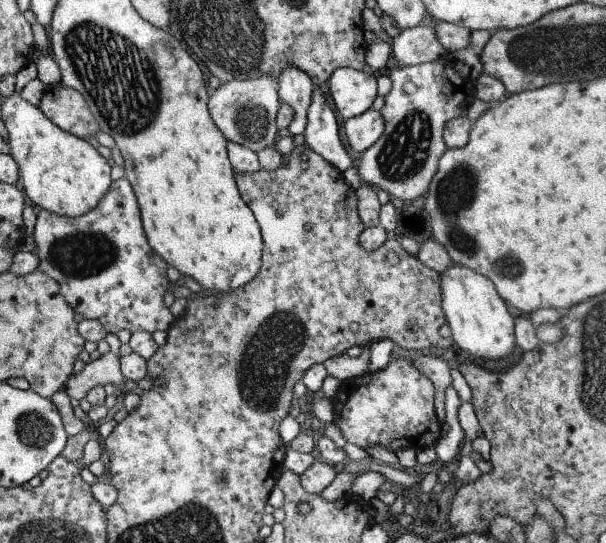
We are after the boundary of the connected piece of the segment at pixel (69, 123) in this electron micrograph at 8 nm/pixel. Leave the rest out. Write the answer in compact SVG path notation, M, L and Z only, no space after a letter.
M61 83L45 89L38 107L50 122L78 138L94 136L99 131L84 97Z

